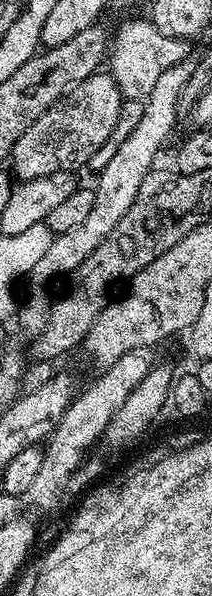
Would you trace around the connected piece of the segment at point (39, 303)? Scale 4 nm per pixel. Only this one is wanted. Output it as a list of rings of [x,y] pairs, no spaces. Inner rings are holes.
[[[185,60],[174,64],[166,72],[162,72],[162,76],[158,76],[154,88],[150,88],[144,102],[142,120],[138,120],[134,132],[130,132],[130,136],[122,140],[122,145],[118,148],[118,152],[114,152],[110,164],[106,164],[106,168],[98,171],[97,178],[100,179],[94,182],[96,195],[90,217],[78,228],[55,235],[50,248],[46,248],[46,253],[39,258],[38,264],[34,264],[32,271],[26,275],[26,282],[29,282],[28,299],[25,302],[23,299],[19,303],[16,321],[18,320],[30,338],[39,337],[48,325],[54,301],[53,295],[48,295],[48,285],[63,274],[71,275],[81,266],[86,256],[90,256],[90,252],[94,252],[94,248],[98,248],[98,244],[102,244],[102,240],[110,236],[118,220],[126,216],[130,204],[134,204],[134,196],[138,196],[138,188],[142,188],[144,177],[157,165],[156,153],[163,148],[164,141],[171,136],[172,129],[176,126],[176,113],[181,113],[182,110],[180,97],[190,80],[192,68],[193,63]]]

